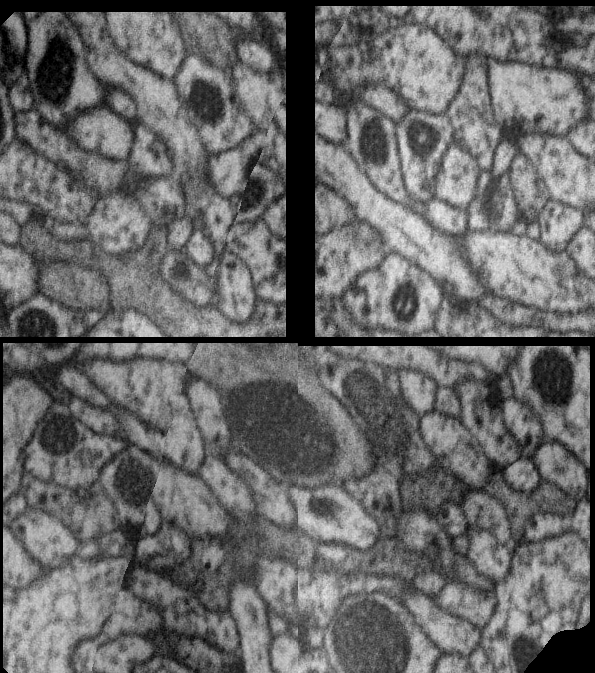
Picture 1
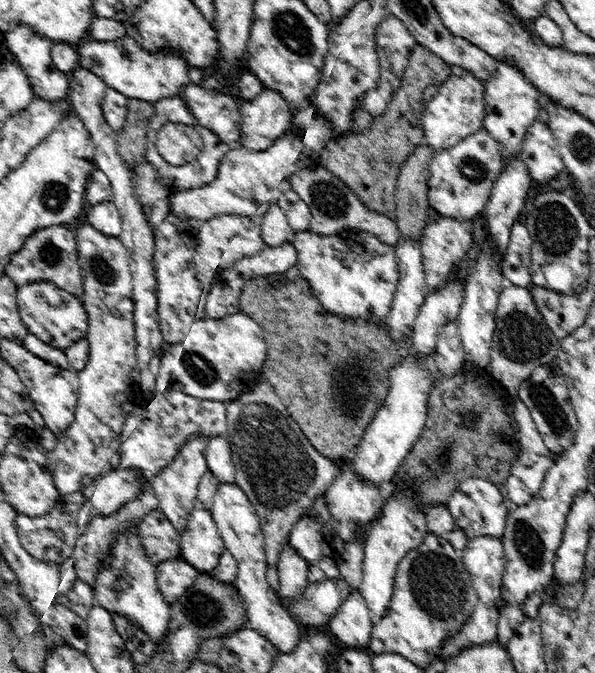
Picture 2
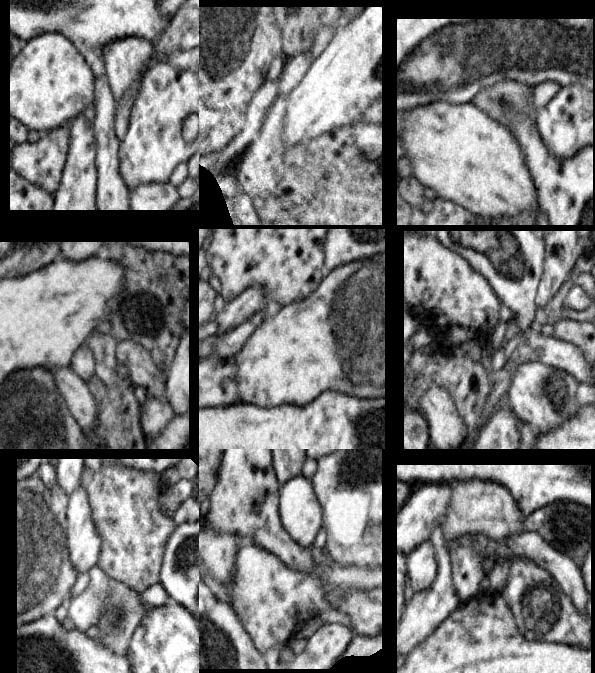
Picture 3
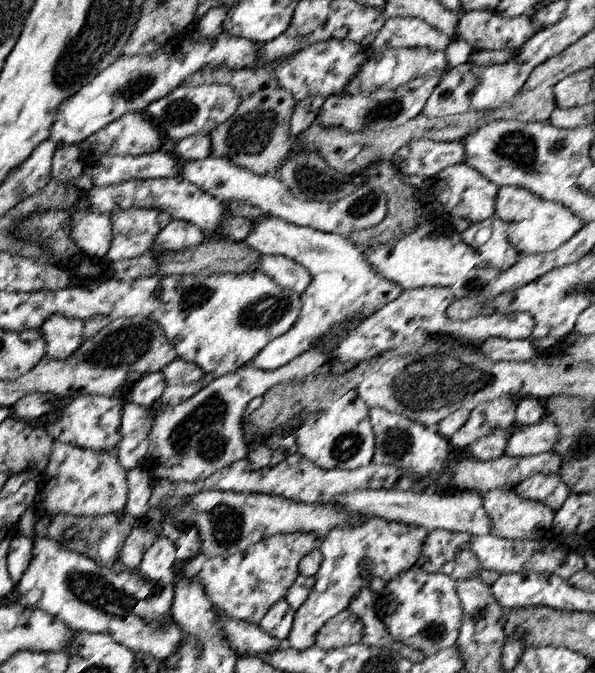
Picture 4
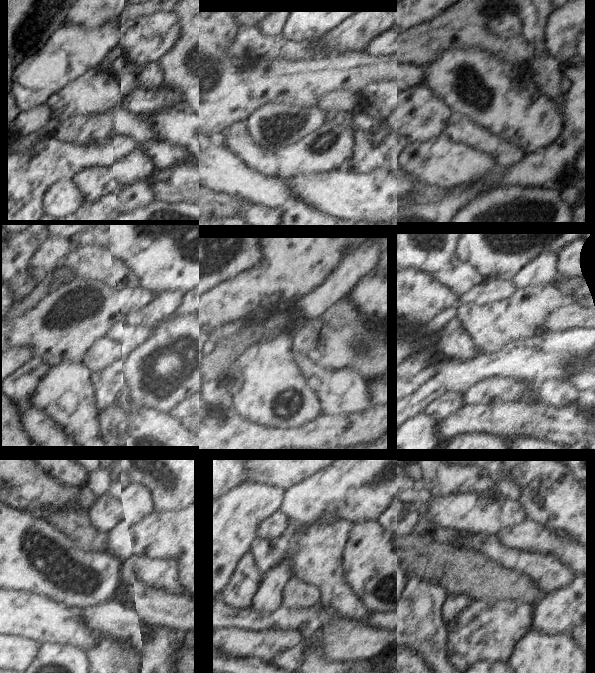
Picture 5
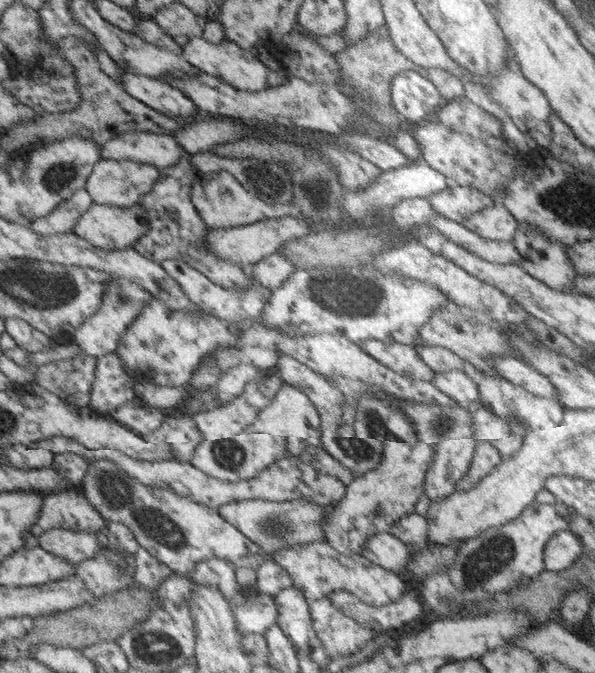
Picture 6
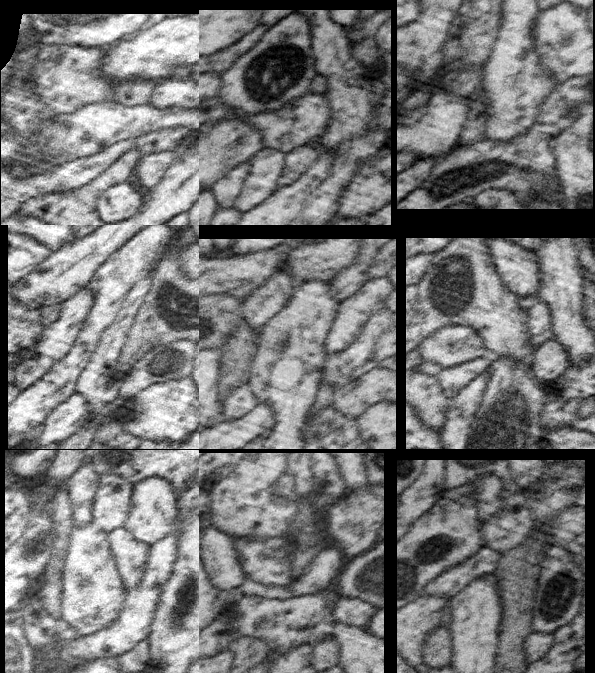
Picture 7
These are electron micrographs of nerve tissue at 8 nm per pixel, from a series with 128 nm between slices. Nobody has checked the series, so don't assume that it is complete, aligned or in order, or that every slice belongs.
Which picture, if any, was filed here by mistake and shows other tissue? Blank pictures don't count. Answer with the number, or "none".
3

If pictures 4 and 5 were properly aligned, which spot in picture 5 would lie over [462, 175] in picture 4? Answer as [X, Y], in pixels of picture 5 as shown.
[404, 94]

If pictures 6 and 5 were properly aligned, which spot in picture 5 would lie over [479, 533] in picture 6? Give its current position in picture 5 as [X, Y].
[48, 517]

